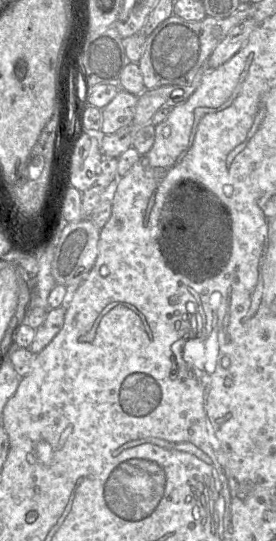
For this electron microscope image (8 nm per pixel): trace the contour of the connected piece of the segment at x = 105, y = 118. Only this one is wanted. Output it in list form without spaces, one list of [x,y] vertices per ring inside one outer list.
[[[119,88],[111,102],[102,109],[101,133],[111,134],[129,125],[134,117],[137,97]]]

